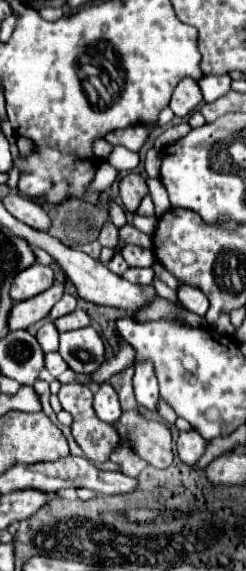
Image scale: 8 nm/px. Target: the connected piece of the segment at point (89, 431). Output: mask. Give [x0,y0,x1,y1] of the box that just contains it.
[58,382,120,462]

